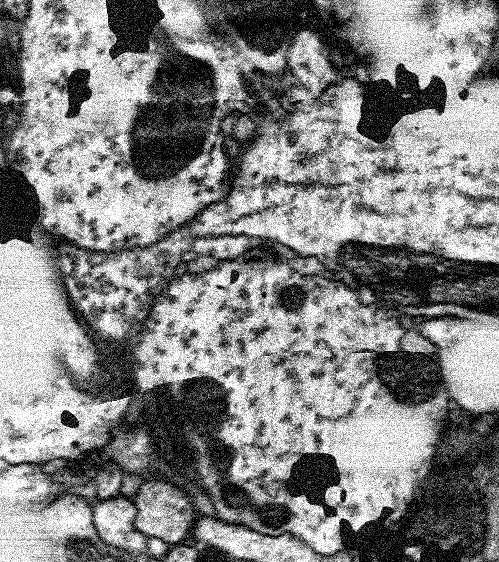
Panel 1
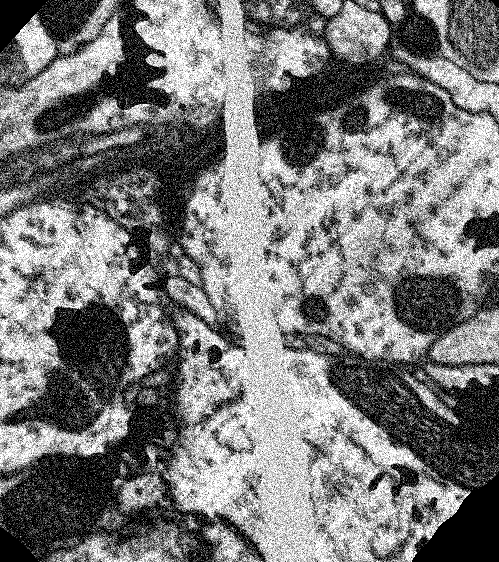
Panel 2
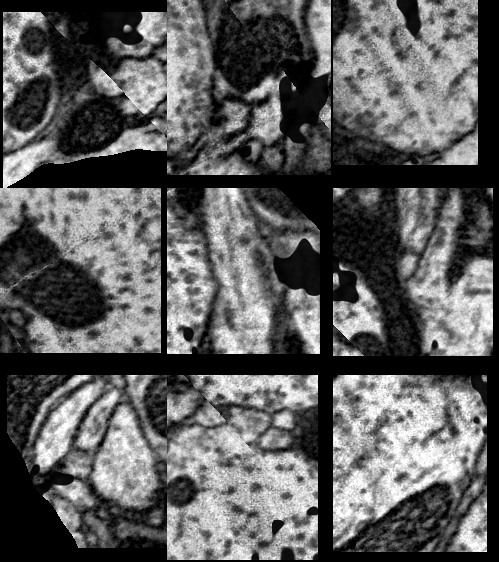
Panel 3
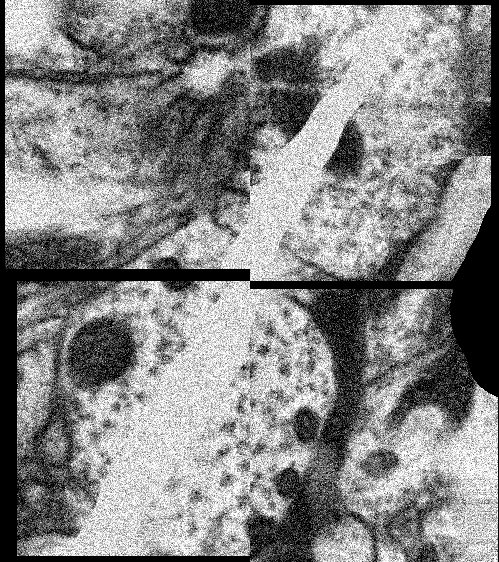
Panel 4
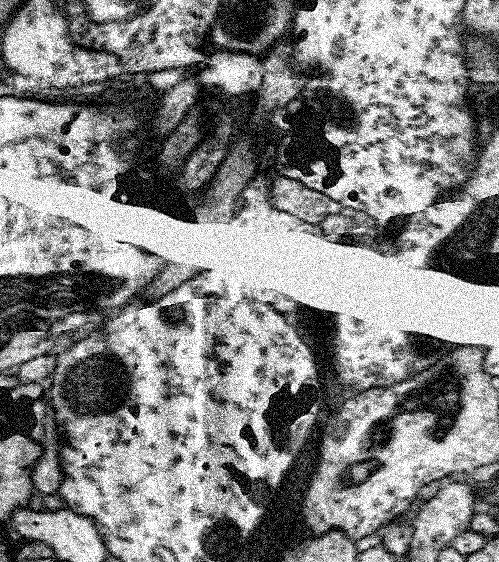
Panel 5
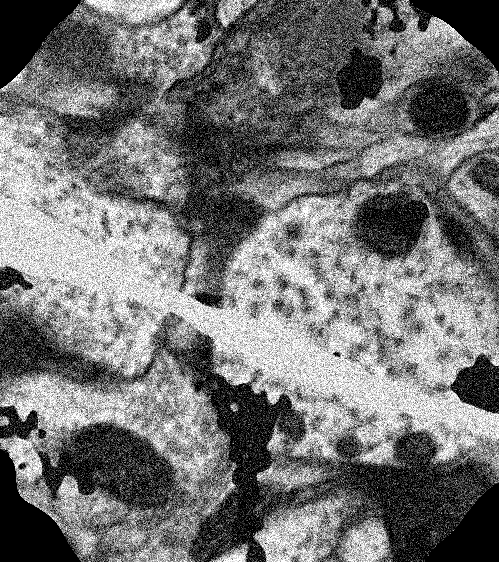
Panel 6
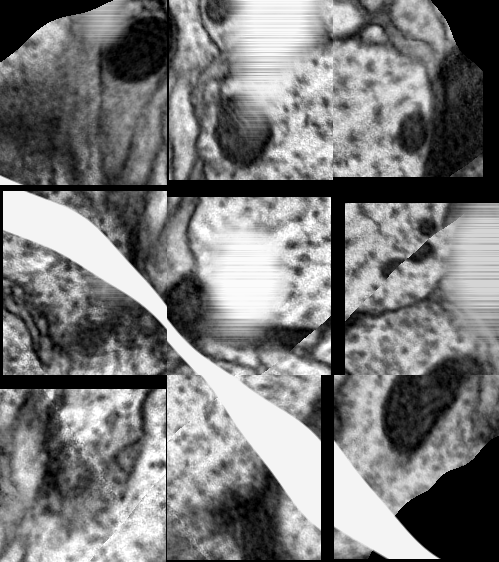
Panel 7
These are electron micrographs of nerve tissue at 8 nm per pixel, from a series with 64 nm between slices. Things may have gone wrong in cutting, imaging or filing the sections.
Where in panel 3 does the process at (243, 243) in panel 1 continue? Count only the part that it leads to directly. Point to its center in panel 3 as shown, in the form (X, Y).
(241, 427)

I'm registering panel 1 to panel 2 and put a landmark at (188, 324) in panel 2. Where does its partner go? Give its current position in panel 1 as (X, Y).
(224, 220)

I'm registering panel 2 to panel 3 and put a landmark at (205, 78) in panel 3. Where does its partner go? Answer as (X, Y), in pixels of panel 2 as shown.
(115, 526)

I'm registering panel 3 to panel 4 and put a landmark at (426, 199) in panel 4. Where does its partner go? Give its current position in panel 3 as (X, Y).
(198, 277)

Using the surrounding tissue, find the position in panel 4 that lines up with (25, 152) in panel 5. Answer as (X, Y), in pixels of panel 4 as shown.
(9, 139)

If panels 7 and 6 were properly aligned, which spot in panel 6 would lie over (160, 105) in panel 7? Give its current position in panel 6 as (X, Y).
(388, 139)

